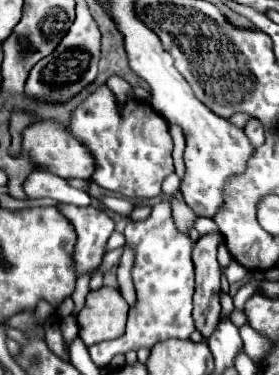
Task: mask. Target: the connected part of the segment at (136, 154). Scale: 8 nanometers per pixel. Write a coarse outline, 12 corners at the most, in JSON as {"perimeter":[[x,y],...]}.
{"perimeter":[[107,86],[73,114],[91,176],[125,198],[153,198],[175,170],[153,106],[123,114]]}

